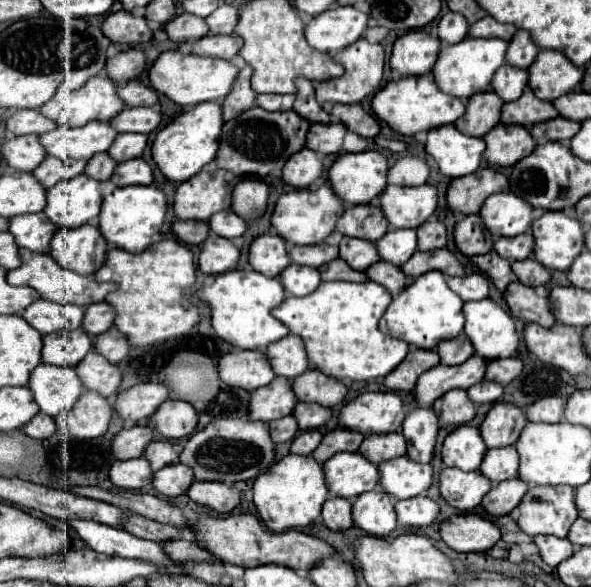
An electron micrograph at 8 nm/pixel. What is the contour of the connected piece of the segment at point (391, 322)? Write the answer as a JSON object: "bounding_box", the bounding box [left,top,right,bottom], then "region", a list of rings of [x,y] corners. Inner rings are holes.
{"bounding_box":[383,271,463,349],"region":[[[429,271],[417,277],[413,285],[409,285],[405,291],[401,291],[399,297],[393,299],[383,315],[383,327],[387,335],[401,337],[419,349],[435,349],[439,341],[461,335],[463,325],[463,299],[449,289],[447,277],[441,271]]]}

